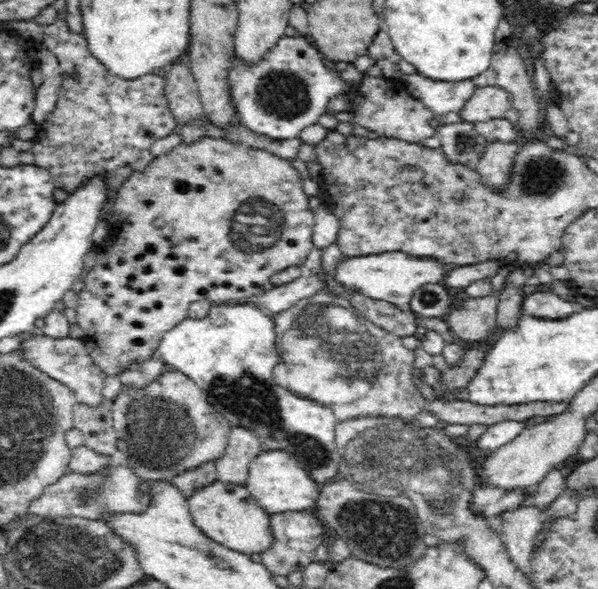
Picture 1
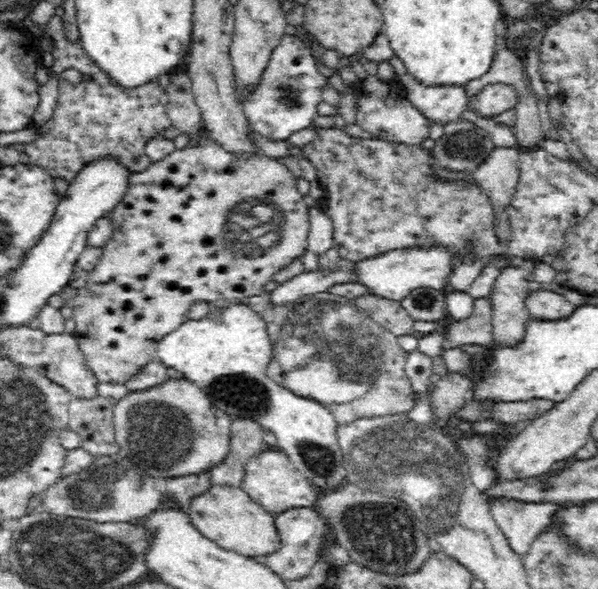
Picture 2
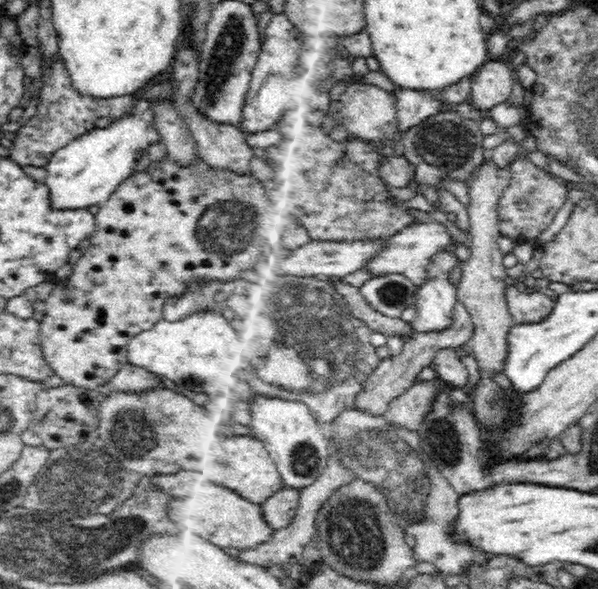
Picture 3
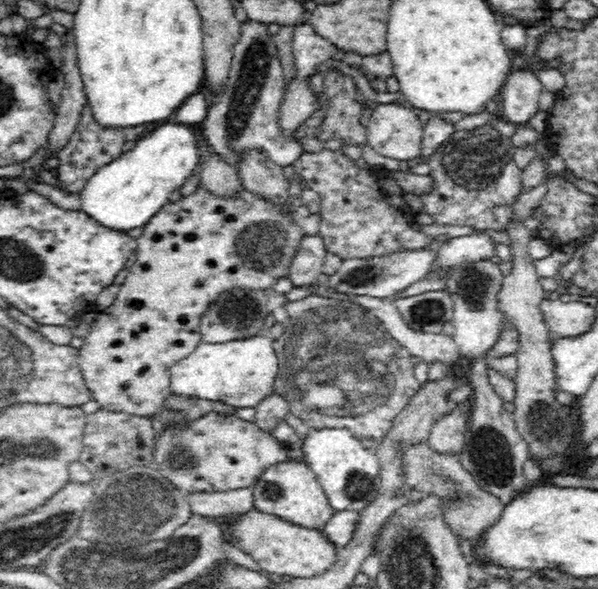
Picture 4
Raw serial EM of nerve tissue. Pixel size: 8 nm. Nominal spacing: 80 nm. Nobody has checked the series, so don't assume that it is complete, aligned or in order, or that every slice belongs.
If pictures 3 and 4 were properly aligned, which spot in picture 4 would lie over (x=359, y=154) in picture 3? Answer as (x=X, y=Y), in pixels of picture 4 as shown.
(x=390, y=174)

